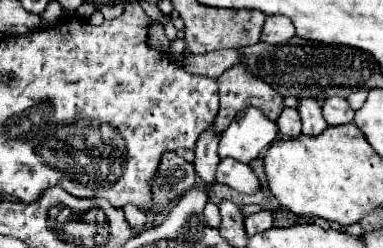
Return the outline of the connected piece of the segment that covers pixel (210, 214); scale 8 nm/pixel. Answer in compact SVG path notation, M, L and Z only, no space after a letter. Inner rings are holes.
M208 201L206 207L204 207L204 217L206 217L206 223L210 227L218 227L220 225L220 213L218 213L218 205Z

